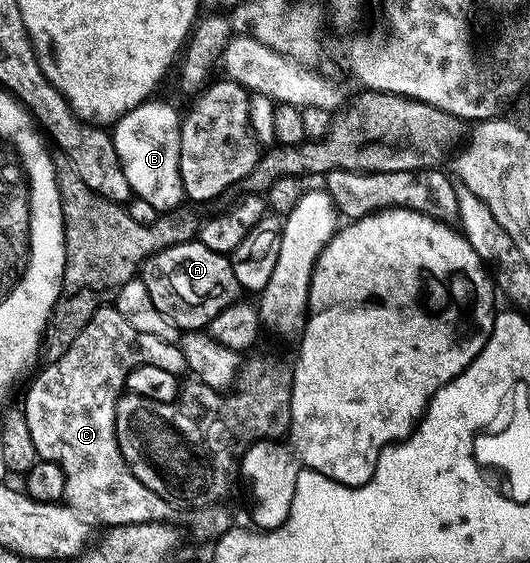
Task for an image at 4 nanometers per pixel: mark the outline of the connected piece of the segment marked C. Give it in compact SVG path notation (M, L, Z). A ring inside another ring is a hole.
M104 304L87 321L85 328L81 328L67 351L46 364L48 366L39 375L36 373L30 379L31 387L23 398L22 421L31 438L29 446L39 453L38 457L45 462L55 462L61 468L66 505L86 516L92 523L100 522L100 527L103 528L134 522L166 523L168 502L157 496L157 492L145 488L145 484L141 484L141 480L133 476L125 456L121 456L113 425L113 407L119 395L124 393L129 372L133 372L138 366L165 368L165 372L186 375L188 369L182 345L166 342L157 336L149 336L149 332L137 332L137 328L133 328L133 324L129 324L129 320L125 320L125 316L121 316L121 312L117 312L114 305Z

